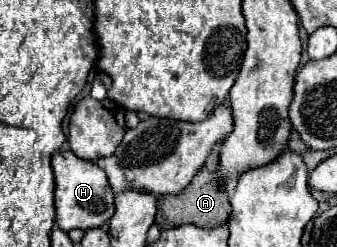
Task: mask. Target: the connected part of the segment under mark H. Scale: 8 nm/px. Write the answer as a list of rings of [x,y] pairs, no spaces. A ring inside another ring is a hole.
[[[58,151],[52,155],[52,169],[56,179],[56,225],[62,231],[102,227],[114,215],[114,193],[108,185],[106,173],[90,161],[76,157],[72,151]]]

